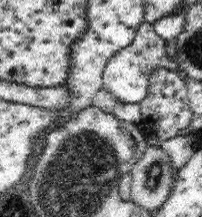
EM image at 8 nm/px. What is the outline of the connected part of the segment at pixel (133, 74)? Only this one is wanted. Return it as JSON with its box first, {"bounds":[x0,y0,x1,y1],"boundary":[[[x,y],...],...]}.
{"bounds":[103,21,177,103],"boundary":[[[144,21],[138,26],[138,31],[132,43],[117,51],[108,61],[103,73],[103,86],[106,91],[116,95],[122,103],[137,103],[146,97],[148,89],[148,77],[154,69],[164,67],[176,72],[177,65],[166,56],[167,40],[162,39],[153,28],[152,24]]]}

